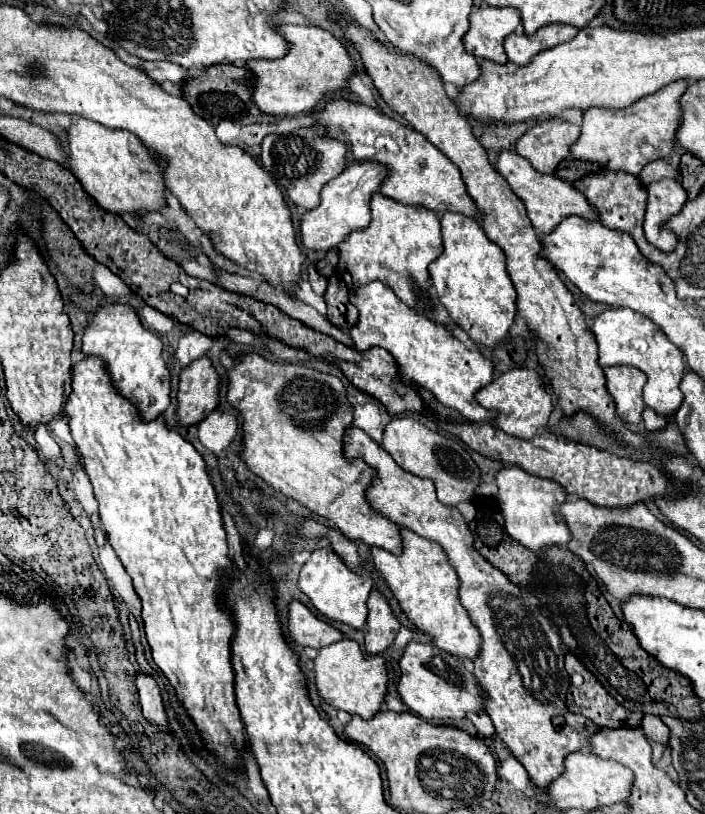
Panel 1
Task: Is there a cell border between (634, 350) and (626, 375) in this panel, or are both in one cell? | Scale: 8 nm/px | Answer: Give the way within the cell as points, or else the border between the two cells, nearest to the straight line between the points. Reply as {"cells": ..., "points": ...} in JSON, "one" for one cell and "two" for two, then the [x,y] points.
{"cells":"two","points":[[603,369],[609,366],[629,365],[642,370],[647,375],[647,383],[642,391],[646,407]]}

